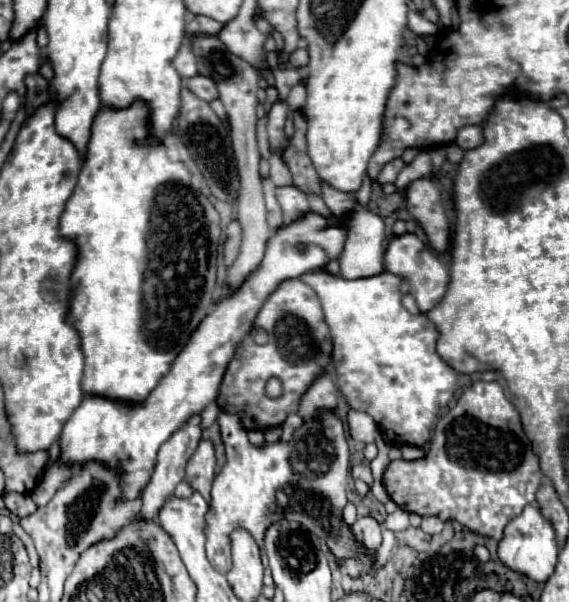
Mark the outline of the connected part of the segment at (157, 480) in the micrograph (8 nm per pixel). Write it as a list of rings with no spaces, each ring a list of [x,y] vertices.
[[[195,414],[187,420],[187,424],[183,428],[179,428],[161,448],[159,448],[159,454],[157,454],[157,464],[155,464],[155,470],[151,474],[151,482],[147,484],[145,492],[143,492],[143,506],[141,506],[141,512],[139,516],[141,518],[157,518],[157,512],[159,508],[163,506],[165,498],[173,494],[175,486],[183,480],[185,476],[185,464],[189,460],[189,456],[195,452],[199,440],[201,440],[201,416]]]

